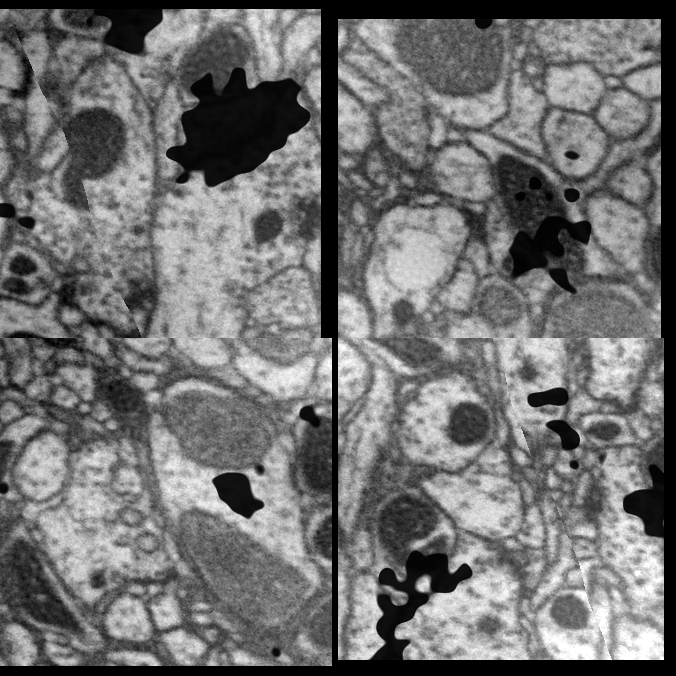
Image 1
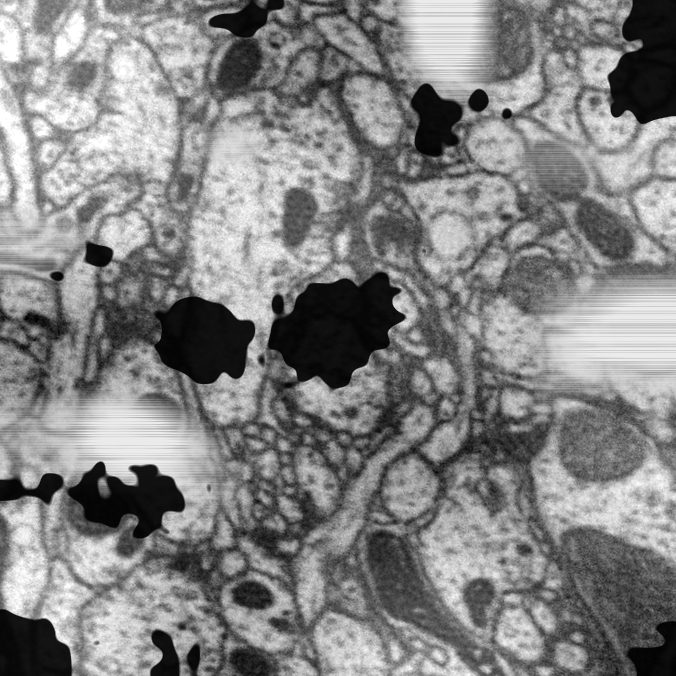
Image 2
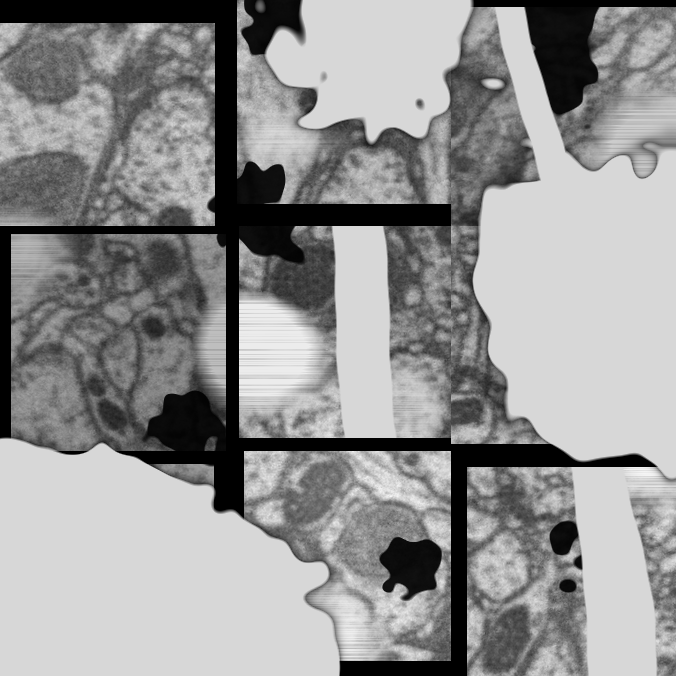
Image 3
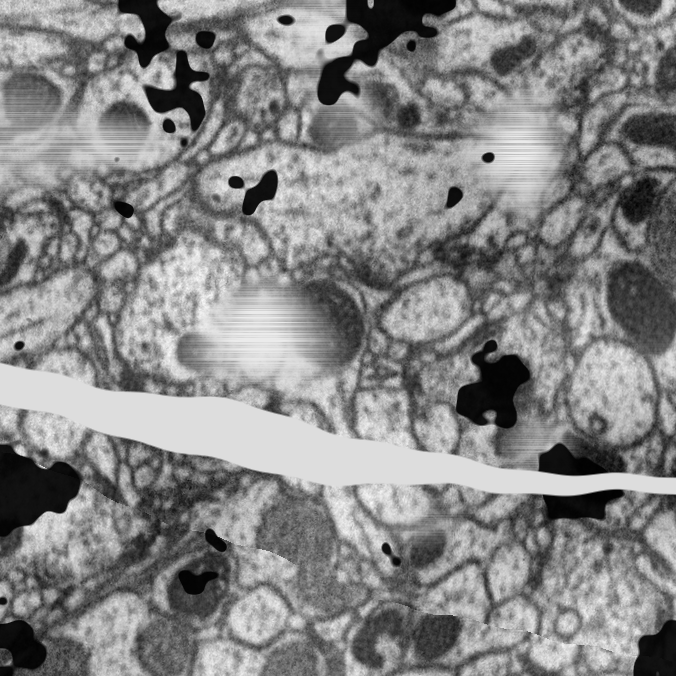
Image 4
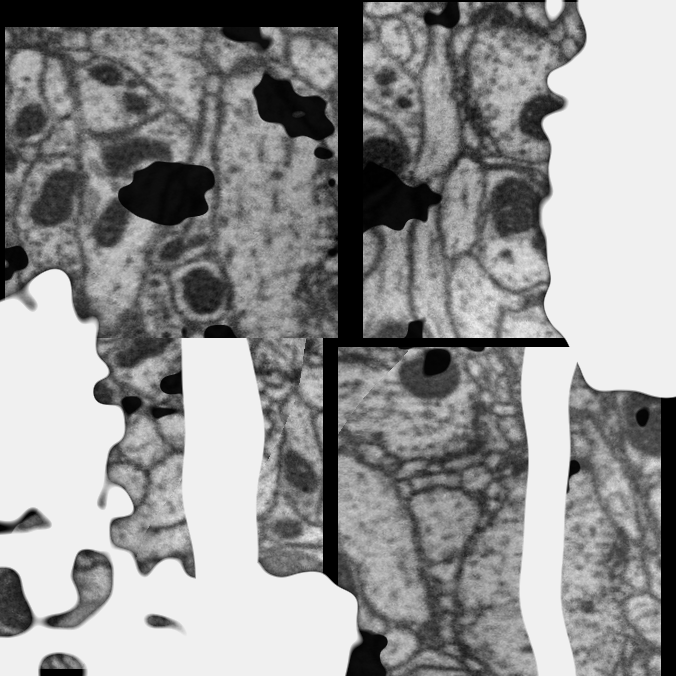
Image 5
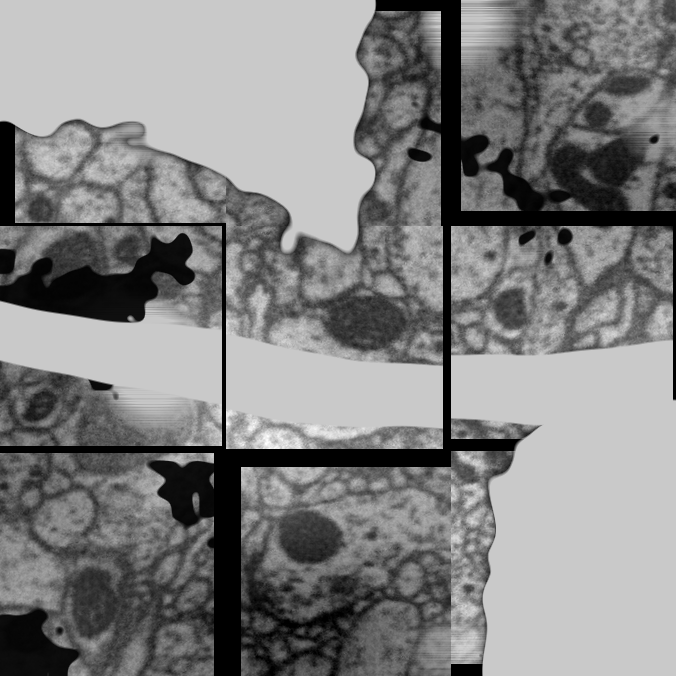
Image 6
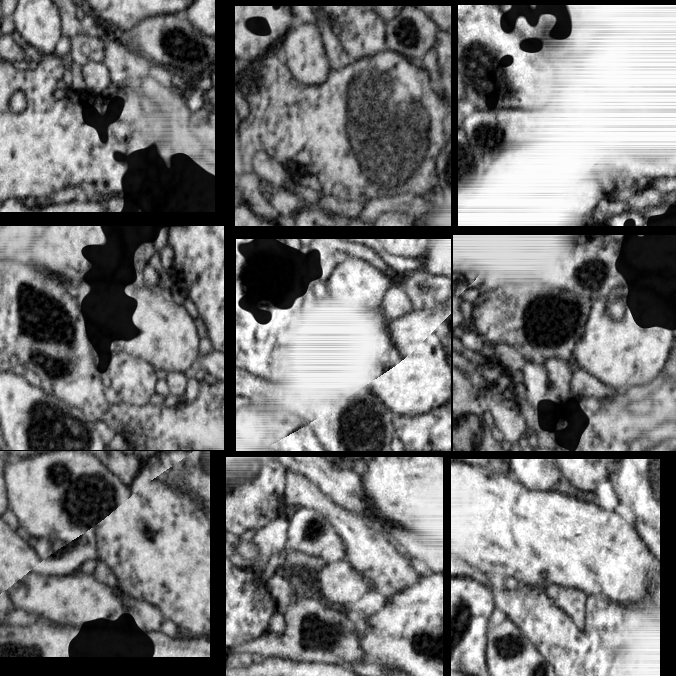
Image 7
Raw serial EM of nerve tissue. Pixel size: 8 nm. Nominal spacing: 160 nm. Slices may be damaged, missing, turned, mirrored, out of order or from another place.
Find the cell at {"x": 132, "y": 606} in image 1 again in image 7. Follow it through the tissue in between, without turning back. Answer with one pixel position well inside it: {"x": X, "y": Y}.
{"x": 36, "y": 16}

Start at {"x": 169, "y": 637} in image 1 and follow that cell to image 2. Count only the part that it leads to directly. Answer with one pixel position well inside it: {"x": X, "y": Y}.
{"x": 573, "y": 659}

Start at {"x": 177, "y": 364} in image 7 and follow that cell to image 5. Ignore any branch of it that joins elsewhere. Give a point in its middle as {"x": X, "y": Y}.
{"x": 376, "y": 533}

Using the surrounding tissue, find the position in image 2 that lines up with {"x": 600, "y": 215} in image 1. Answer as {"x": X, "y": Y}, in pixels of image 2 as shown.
{"x": 632, "y": 182}

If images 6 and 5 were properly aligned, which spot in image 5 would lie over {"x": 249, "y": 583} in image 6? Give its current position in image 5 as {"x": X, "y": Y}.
{"x": 495, "y": 428}

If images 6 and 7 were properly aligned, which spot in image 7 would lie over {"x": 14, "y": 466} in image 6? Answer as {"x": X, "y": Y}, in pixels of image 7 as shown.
{"x": 371, "y": 20}

